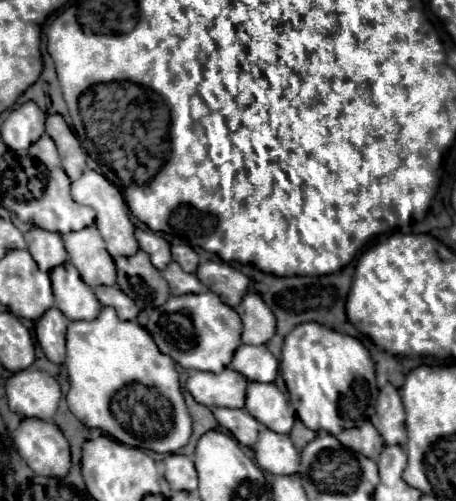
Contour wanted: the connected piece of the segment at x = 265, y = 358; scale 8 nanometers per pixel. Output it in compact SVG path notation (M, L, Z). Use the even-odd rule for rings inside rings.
M242 344L238 346L238 352L234 352L230 368L242 372L242 376L254 382L274 382L278 374L278 360L266 346Z

